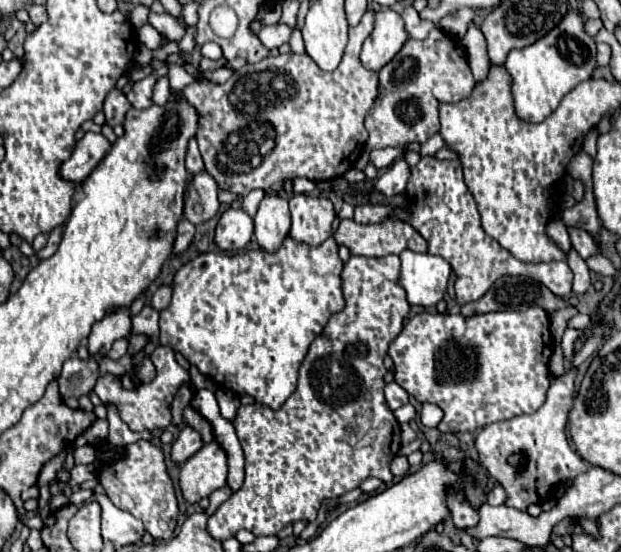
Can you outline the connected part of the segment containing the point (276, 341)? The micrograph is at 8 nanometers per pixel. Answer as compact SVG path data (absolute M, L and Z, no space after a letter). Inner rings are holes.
M334 236L330 237L328 241L324 241L322 245L318 247L312 247L312 245L306 245L306 243L296 243L292 241L290 237L286 237L286 241L282 243L282 247L278 249L278 253L268 253L268 251L262 251L262 249L256 249L256 251L241 251L238 253L233 252L229 255L227 252L207 252L198 255L194 261L182 265L182 269L174 275L174 281L172 281L172 301L170 305L160 313L160 333L158 333L158 345L172 347L174 351L182 353L188 363L196 365L198 371L202 375L208 375L212 377L222 389L228 389L236 395L250 395L254 397L256 403L260 405L266 405L270 409L280 409L284 405L284 401L294 393L296 389L296 383L298 383L298 369L308 353L308 347L310 343L322 333L322 329L326 327L328 319L342 311L346 301L344 301L344 293L342 293L342 259L338 257L338 244L334 241Z

